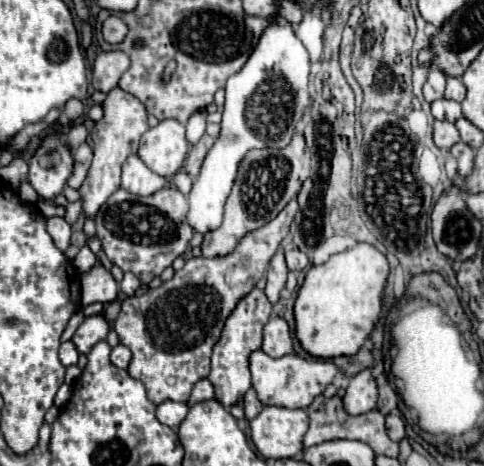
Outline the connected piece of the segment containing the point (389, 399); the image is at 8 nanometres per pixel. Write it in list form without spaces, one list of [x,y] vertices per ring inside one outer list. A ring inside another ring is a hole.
[[[382,371],[376,377],[378,383],[378,391],[380,391],[380,399],[378,399],[378,411],[382,411],[382,415],[388,415],[390,411],[396,411],[396,403],[398,403],[398,395],[396,391],[390,387],[386,373]]]

